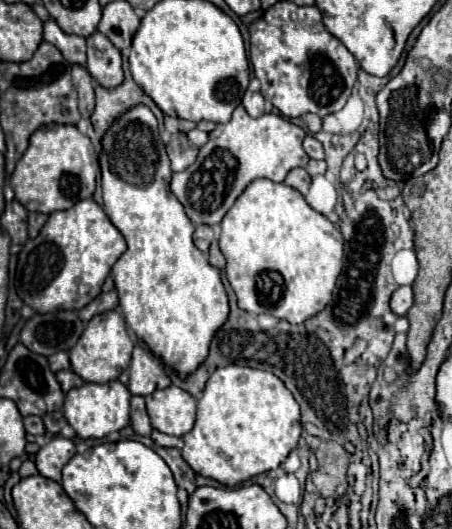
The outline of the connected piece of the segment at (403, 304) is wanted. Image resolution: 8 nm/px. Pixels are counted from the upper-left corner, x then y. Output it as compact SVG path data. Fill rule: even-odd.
M401 285L391 295L391 309L397 315L405 315L411 305L413 305L413 289L411 289L411 285Z

